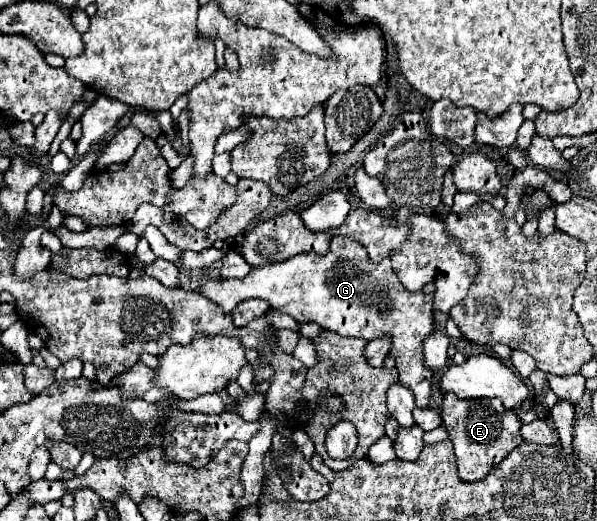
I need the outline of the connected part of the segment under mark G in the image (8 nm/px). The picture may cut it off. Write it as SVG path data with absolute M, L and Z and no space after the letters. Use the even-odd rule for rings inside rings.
M333 237L331 239L331 247L327 255L315 255L315 253L307 253L307 255L295 255L283 263L271 263L265 267L253 267L251 273L243 279L219 279L219 281L207 281L205 285L201 285L201 295L205 295L207 299L215 301L221 309L233 311L235 305L239 305L245 299L263 299L271 305L271 309L281 311L291 315L297 323L317 323L323 329L329 329L341 337L359 337L365 341L373 341L377 337L391 337L391 349L389 355L395 359L395 367L399 371L399 381L403 385L407 385L413 395L415 395L415 403L417 407L427 407L429 403L429 395L431 395L431 381L433 381L433 373L431 369L425 371L425 359L423 359L423 341L435 331L435 319L433 319L433 293L435 293L435 285L429 283L425 285L421 291L407 291L401 281L397 279L397 275L391 269L391 261L383 259L381 263L371 263L367 249L351 239L351 237ZM373 293L379 293L383 297L373 299Z

